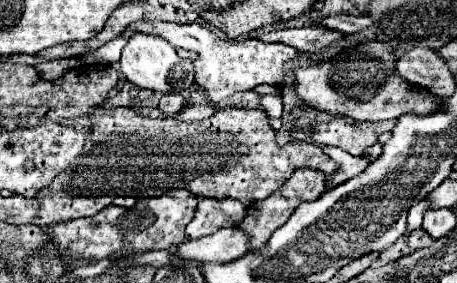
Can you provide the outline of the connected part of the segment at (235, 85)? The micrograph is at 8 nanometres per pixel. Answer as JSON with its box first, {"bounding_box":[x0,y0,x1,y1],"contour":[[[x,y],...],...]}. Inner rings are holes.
{"bounding_box":[120,20,296,104],"contour":[[[138,20],[134,24],[128,24],[124,32],[120,34],[122,38],[130,38],[132,34],[142,32],[142,34],[152,34],[160,36],[166,42],[170,42],[174,48],[186,48],[198,54],[194,62],[194,76],[196,84],[204,88],[208,98],[218,104],[224,98],[232,96],[234,92],[246,92],[254,90],[258,84],[272,84],[272,86],[282,86],[282,76],[284,76],[284,66],[296,58],[296,50],[288,44],[280,42],[260,42],[256,38],[248,40],[222,40],[214,32],[206,30],[200,24],[172,24],[172,22],[160,22],[160,20]]]}

